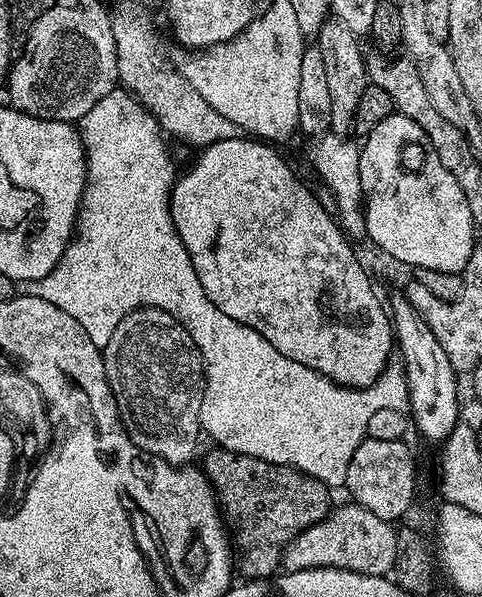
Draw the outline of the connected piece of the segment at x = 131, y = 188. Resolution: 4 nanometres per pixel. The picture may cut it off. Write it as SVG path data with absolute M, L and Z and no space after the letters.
M115 89L108 92L104 97L100 97L100 101L96 101L96 105L92 105L92 109L88 109L88 113L84 113L84 117L80 120L80 134L82 137L82 148L86 150L86 188L82 194L82 204L78 206L78 218L74 234L69 245L64 249L60 261L52 269L52 273L48 273L39 279L25 280L25 294L32 297L44 297L44 301L52 301L52 305L56 305L56 309L64 309L64 313L68 313L68 317L72 317L81 325L84 333L88 333L92 345L96 345L99 349L105 348L106 343L116 329L116 325L120 325L120 321L124 321L124 317L136 309L141 307L159 307L168 313L172 313L172 317L179 319L184 325L184 329L188 329L192 341L202 354L202 365L206 373L206 387L202 390L202 400L200 401L201 430L205 434L207 431L215 439L214 443L224 450L234 451L236 454L247 455L252 458L259 458L261 461L272 462L280 466L293 467L305 475L310 475L312 478L320 480L330 489L345 486L348 461L352 461L352 453L356 453L356 449L361 445L366 435L369 415L379 412L380 409L396 409L405 413L410 410L410 394L406 388L406 372L403 364L398 361L387 363L386 368L382 371L382 376L367 387L343 387L333 383L332 380L324 377L320 372L300 365L300 361L292 361L288 357L284 357L284 353L276 350L256 328L236 321L224 313L220 313L218 306L204 293L204 289L198 280L196 269L180 241L178 230L174 228L174 222L170 216L170 189L176 178L176 170L174 171L173 165L170 164L170 151L166 148L165 143L167 140L164 138L162 127L156 121L153 113L146 110L145 105L139 103L129 91Z

